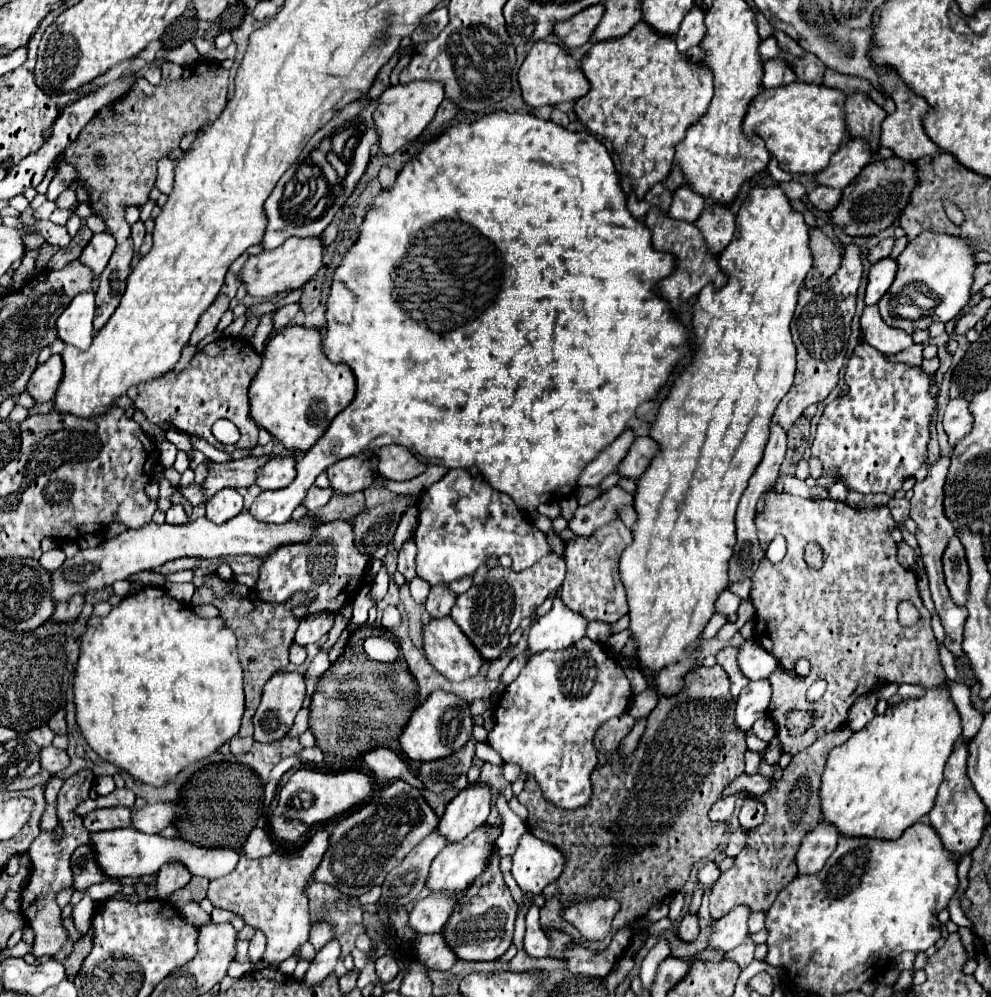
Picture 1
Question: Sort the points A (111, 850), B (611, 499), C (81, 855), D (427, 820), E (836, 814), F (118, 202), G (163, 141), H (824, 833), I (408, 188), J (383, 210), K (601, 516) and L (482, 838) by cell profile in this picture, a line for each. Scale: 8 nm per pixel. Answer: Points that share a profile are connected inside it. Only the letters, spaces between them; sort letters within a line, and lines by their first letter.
A
B K
C
D
E
F G
H
I J
L

